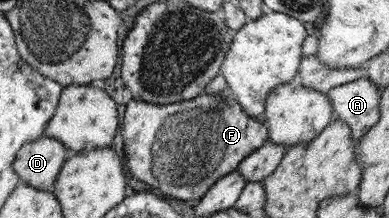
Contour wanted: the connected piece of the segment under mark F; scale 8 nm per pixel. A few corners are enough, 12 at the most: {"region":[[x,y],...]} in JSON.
{"region":[[232,93],[128,101],[132,177],[182,201],[268,141]]}

